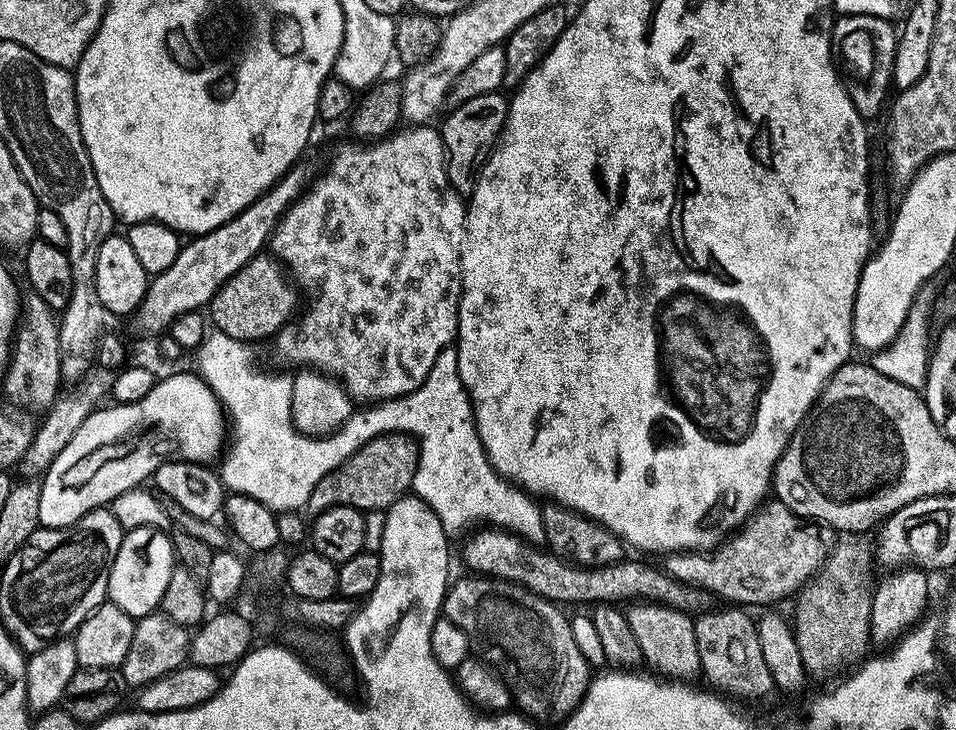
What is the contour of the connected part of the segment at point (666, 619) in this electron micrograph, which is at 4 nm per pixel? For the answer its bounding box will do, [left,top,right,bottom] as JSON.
[627,602,702,682]

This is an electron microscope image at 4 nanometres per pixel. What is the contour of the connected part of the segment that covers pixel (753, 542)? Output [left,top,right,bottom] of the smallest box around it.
[662,502,837,610]

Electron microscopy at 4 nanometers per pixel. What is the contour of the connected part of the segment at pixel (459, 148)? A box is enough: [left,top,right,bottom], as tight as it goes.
[442,92,509,198]

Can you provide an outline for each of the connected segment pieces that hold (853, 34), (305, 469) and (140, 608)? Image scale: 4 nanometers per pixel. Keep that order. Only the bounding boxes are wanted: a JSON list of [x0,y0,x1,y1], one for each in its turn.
[[832,16,898,122],[198,331,547,545],[108,528,177,618]]

